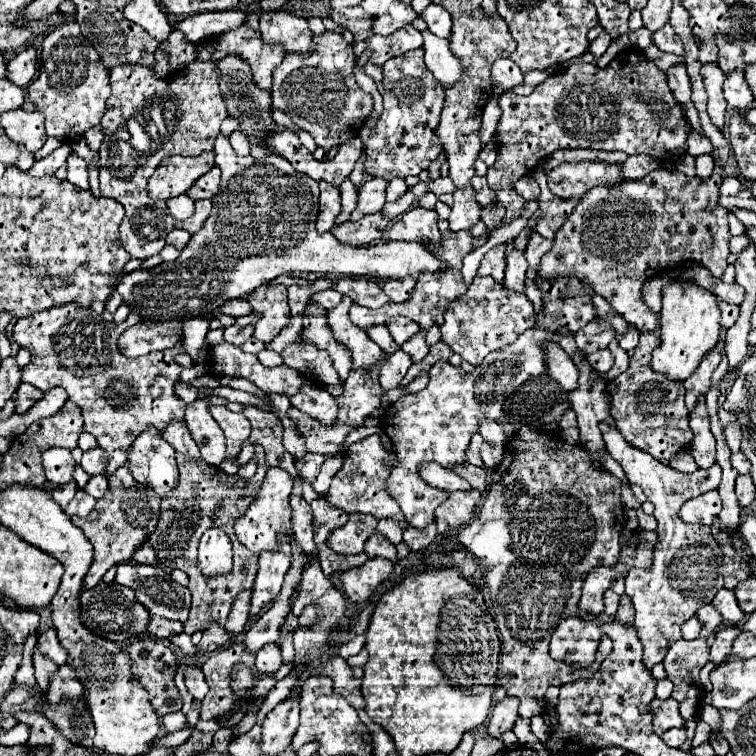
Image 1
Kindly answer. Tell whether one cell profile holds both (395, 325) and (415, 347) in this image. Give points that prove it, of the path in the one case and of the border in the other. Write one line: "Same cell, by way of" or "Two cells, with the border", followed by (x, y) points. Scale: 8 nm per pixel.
Two cells, with the border (400, 346), (402, 346), (408, 339), (410, 339), (410, 337), (413, 337), (414, 335), (416, 335), (416, 333), (419, 333), (421, 330)

